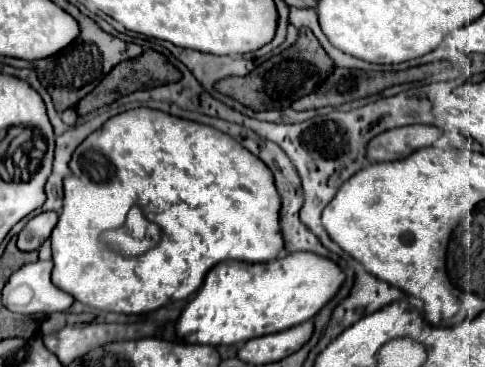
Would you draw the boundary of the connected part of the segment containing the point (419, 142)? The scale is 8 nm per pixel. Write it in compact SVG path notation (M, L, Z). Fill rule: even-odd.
M403 126L387 130L375 136L367 146L367 160L371 162L389 162L401 160L419 148L433 146L435 138L441 136L441 130L435 126Z

